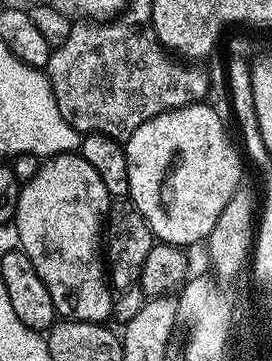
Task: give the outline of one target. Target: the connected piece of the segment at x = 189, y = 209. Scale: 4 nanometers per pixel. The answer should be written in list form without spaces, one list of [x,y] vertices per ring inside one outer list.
[[[201,101],[150,117],[126,140],[130,203],[159,242],[181,249],[203,244],[231,195],[241,186],[242,155],[232,148],[226,128]]]

